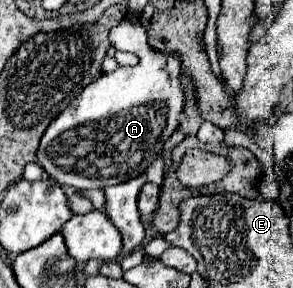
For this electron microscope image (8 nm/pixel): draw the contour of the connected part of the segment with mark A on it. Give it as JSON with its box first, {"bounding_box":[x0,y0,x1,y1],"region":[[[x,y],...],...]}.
{"bounding_box":[36,19,186,189],"region":[[[124,19],[120,25],[116,25],[110,31],[110,41],[138,41],[124,47],[132,47],[132,53],[140,57],[140,63],[136,67],[116,69],[114,73],[102,75],[98,81],[84,87],[84,91],[48,125],[40,139],[36,153],[38,165],[42,165],[54,181],[66,187],[104,189],[108,185],[118,185],[126,179],[144,175],[156,161],[158,151],[180,125],[180,113],[184,111],[186,101],[186,91],[182,85],[182,57],[176,51],[162,53],[150,47],[146,27],[140,25],[138,19]]]}

